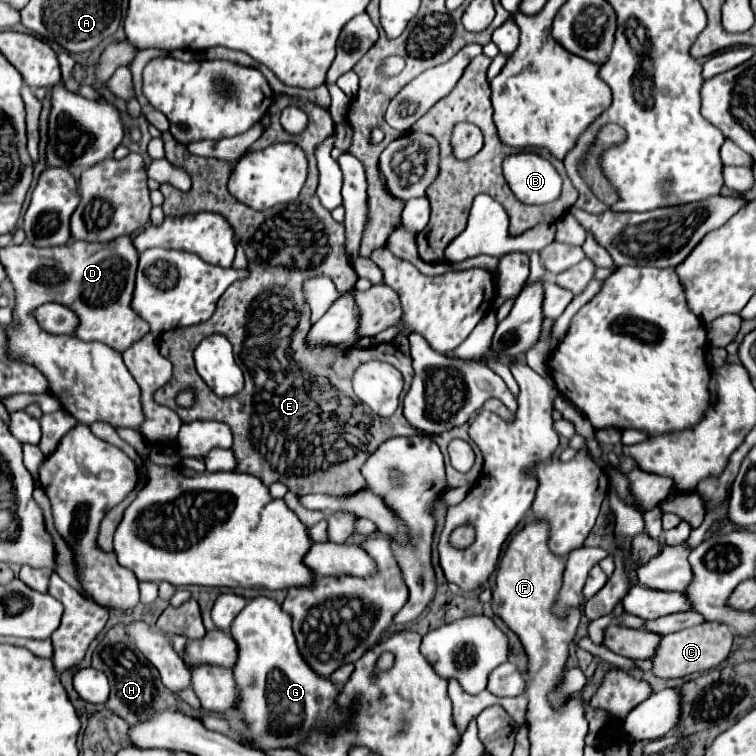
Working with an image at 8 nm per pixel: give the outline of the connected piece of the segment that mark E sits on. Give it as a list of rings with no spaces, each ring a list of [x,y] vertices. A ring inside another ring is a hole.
[[[299,99],[299,109],[303,109],[309,115],[309,123],[305,127],[303,133],[305,135],[305,145],[301,143],[301,147],[305,147],[305,153],[309,155],[309,177],[303,189],[301,199],[295,203],[295,211],[301,211],[297,217],[289,215],[289,219],[285,217],[285,227],[281,227],[281,237],[287,241],[287,247],[291,247],[291,251],[285,251],[283,239],[279,237],[279,233],[273,233],[273,215],[279,213],[277,207],[269,209],[269,211],[251,211],[251,207],[245,207],[241,201],[237,201],[229,191],[227,191],[227,181],[237,165],[237,161],[221,161],[221,159],[205,159],[205,157],[197,157],[191,155],[187,151],[187,147],[179,141],[175,141],[171,137],[171,133],[163,133],[163,141],[165,141],[165,153],[167,153],[167,161],[183,171],[189,173],[193,187],[191,191],[179,191],[173,185],[165,183],[159,187],[159,191],[165,197],[163,203],[163,211],[165,215],[187,215],[187,213],[199,213],[199,211],[215,211],[221,213],[231,227],[235,229],[235,235],[241,239],[241,245],[245,247],[245,253],[249,257],[249,271],[251,275],[245,281],[237,281],[233,285],[227,287],[227,291],[221,295],[221,299],[217,301],[217,309],[213,313],[213,317],[205,323],[199,325],[189,325],[189,327],[177,327],[173,331],[165,331],[165,335],[159,337],[159,347],[161,347],[161,355],[167,357],[173,363],[173,377],[167,385],[163,385],[157,391],[157,401],[161,405],[171,407],[173,411],[177,411],[177,415],[183,421],[221,421],[225,425],[231,427],[233,433],[233,455],[237,459],[237,467],[235,473],[249,473],[257,479],[261,479],[265,485],[271,483],[283,483],[291,493],[295,495],[307,495],[307,493],[325,493],[325,495],[333,495],[333,497],[349,497],[353,493],[359,493],[363,489],[367,489],[365,477],[361,475],[361,465],[367,461],[367,457],[387,439],[397,437],[397,435],[415,435],[415,427],[409,425],[409,421],[403,417],[403,409],[397,409],[395,415],[391,417],[381,417],[381,419],[373,419],[373,423],[363,423],[365,419],[361,419],[361,415],[357,415],[357,411],[313,411],[313,407],[325,407],[325,403],[337,403],[337,395],[341,395],[341,399],[353,399],[353,387],[351,387],[351,379],[353,379],[353,371],[363,363],[363,361],[389,361],[393,367],[397,367],[403,373],[405,379],[405,389],[407,383],[413,381],[413,367],[411,367],[411,359],[401,355],[401,349],[395,343],[379,343],[373,345],[369,349],[329,349],[327,347],[313,347],[311,351],[305,351],[307,347],[307,333],[311,329],[311,311],[303,301],[303,293],[301,293],[301,283],[307,277],[313,275],[329,275],[335,281],[335,287],[339,293],[351,289],[355,285],[355,275],[351,271],[351,265],[347,261],[345,255],[345,229],[341,223],[337,223],[331,213],[321,205],[319,197],[317,197],[317,181],[319,181],[319,169],[313,163],[315,159],[315,151],[317,145],[321,145],[327,137],[333,135],[333,119],[329,115],[329,111]],[[213,333],[221,333],[225,335],[231,343],[233,343],[233,351],[235,357],[239,359],[239,365],[243,369],[245,375],[245,389],[241,391],[241,395],[233,395],[233,397],[217,397],[213,395],[203,379],[199,379],[197,371],[195,371],[195,363],[193,363],[193,351],[195,351],[195,343],[201,343],[205,337],[213,335]],[[289,347],[303,347],[303,353],[307,355],[305,359],[297,359],[297,363],[289,361],[291,359],[291,349]],[[185,389],[191,389],[195,393],[195,403],[185,409],[181,405],[177,405],[177,395]]]

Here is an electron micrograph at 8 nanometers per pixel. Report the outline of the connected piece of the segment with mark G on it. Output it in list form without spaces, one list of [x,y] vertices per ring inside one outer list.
[[[255,597],[251,599],[243,611],[235,617],[231,625],[231,637],[237,641],[239,647],[239,659],[237,667],[233,669],[235,681],[239,687],[239,713],[243,713],[243,719],[247,721],[247,737],[253,739],[255,747],[293,747],[299,741],[303,741],[309,735],[311,727],[329,729],[333,723],[337,723],[343,717],[343,711],[337,709],[335,697],[339,691],[329,679],[321,679],[319,675],[313,675],[309,665],[301,659],[295,637],[291,631],[291,615],[287,615],[281,605],[275,599],[269,597]]]

